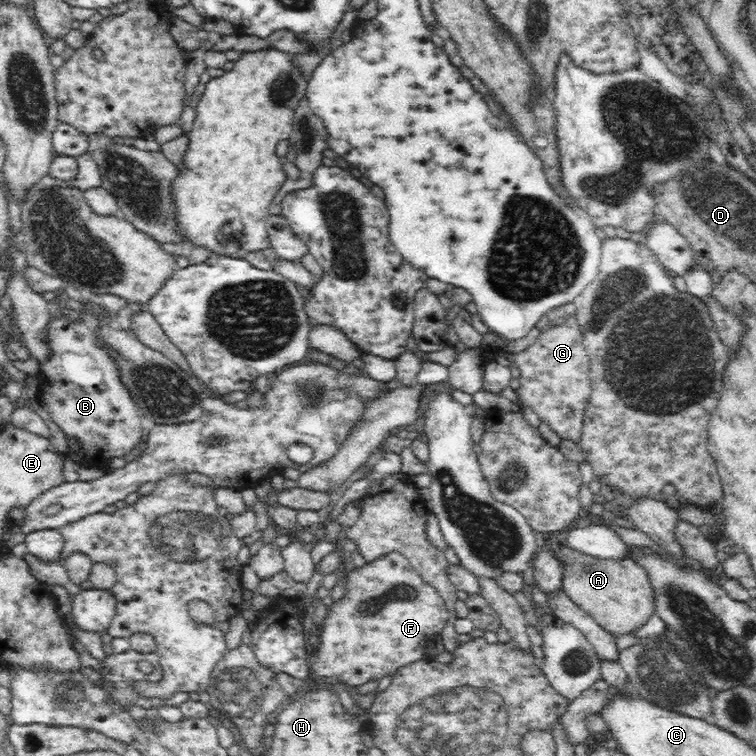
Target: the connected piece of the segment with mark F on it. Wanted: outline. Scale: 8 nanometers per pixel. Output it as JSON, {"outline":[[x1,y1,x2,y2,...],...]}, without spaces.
{"outline":[[397,551,365,563,344,575,347,588,341,600,326,608,321,644,313,669,318,676,360,686,392,676,399,668,425,660,448,619,450,610,432,585,428,585,408,559]]}

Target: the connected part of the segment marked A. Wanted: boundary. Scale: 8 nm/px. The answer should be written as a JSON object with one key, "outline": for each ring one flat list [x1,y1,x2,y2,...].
{"outline":[[564,547,562,590,604,630,614,636,632,635,654,615,653,588,647,570,627,557,601,560]]}

